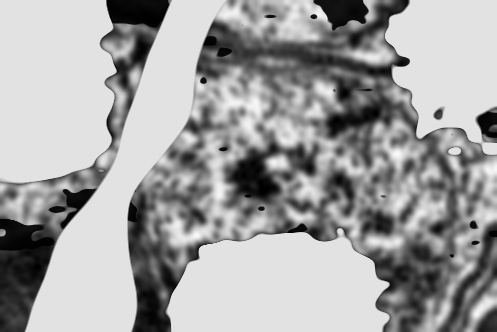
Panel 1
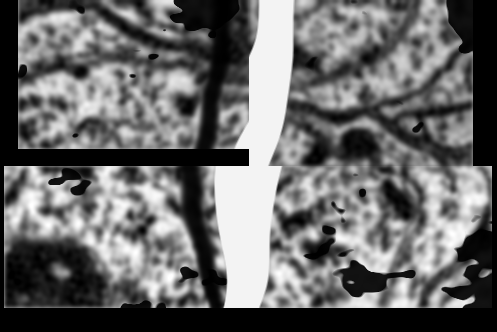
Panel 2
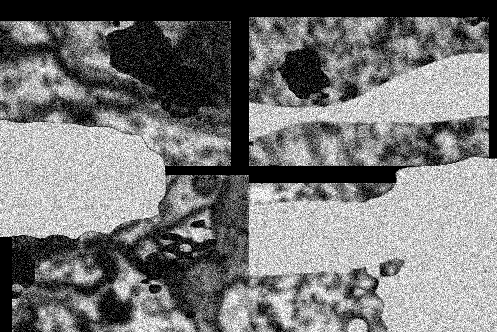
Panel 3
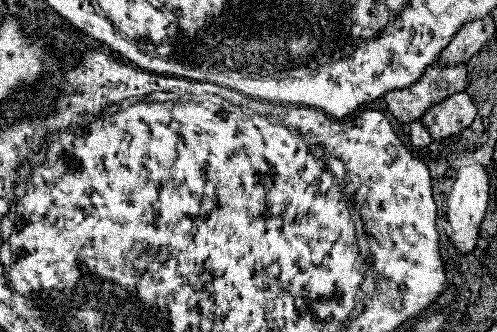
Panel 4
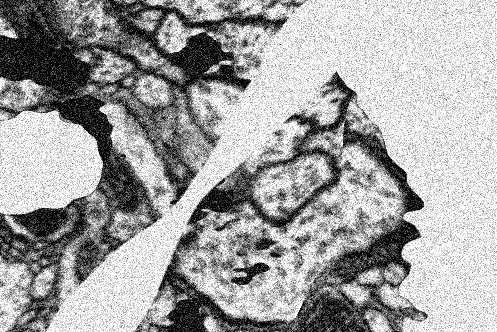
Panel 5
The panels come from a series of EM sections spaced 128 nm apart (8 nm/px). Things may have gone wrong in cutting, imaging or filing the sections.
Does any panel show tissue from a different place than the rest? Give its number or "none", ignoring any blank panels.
5

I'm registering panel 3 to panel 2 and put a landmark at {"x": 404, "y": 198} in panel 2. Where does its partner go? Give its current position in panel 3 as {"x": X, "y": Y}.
{"x": 389, "y": 269}

